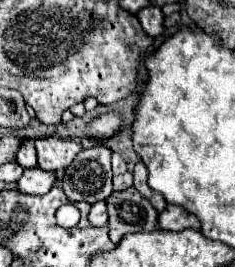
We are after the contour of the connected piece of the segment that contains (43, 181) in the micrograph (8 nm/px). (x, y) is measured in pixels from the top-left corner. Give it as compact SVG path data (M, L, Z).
M35 167L35 169L25 169L17 185L19 185L19 191L33 193L33 195L45 195L57 179L59 179L59 173L51 173L51 171L43 171Z

